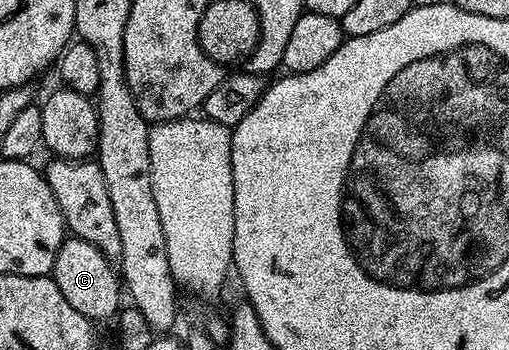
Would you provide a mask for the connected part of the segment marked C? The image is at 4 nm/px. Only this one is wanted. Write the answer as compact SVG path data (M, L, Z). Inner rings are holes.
M75 237L65 238L64 243L58 249L58 257L54 259L50 276L62 289L62 297L70 301L73 309L78 309L82 317L99 321L108 319L121 310L120 295L122 299L122 279L117 268L107 259L103 253L90 241L82 241Z

